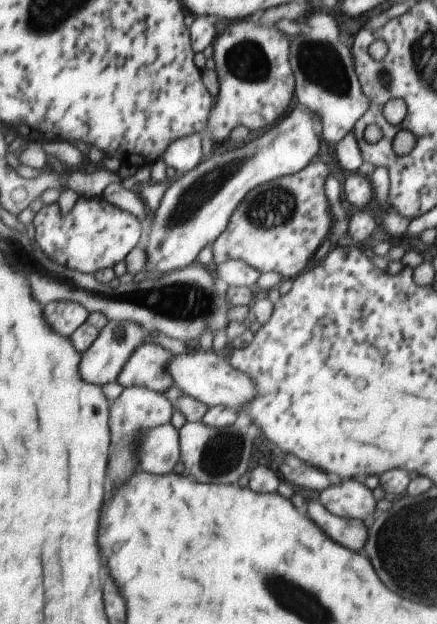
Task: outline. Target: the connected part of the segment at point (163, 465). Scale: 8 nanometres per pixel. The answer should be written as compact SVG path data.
M171 422L143 430L139 434L138 451L141 452L142 470L159 475L171 473L182 459L180 430Z

